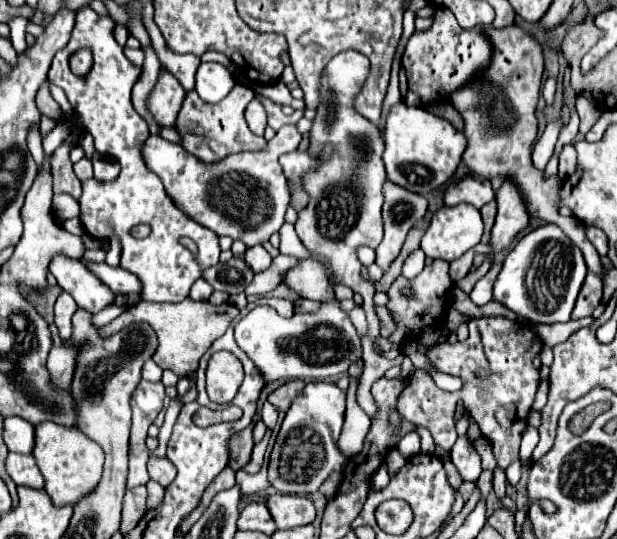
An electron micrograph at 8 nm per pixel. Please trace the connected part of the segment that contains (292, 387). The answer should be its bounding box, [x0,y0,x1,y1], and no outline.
[267,379,305,413]

